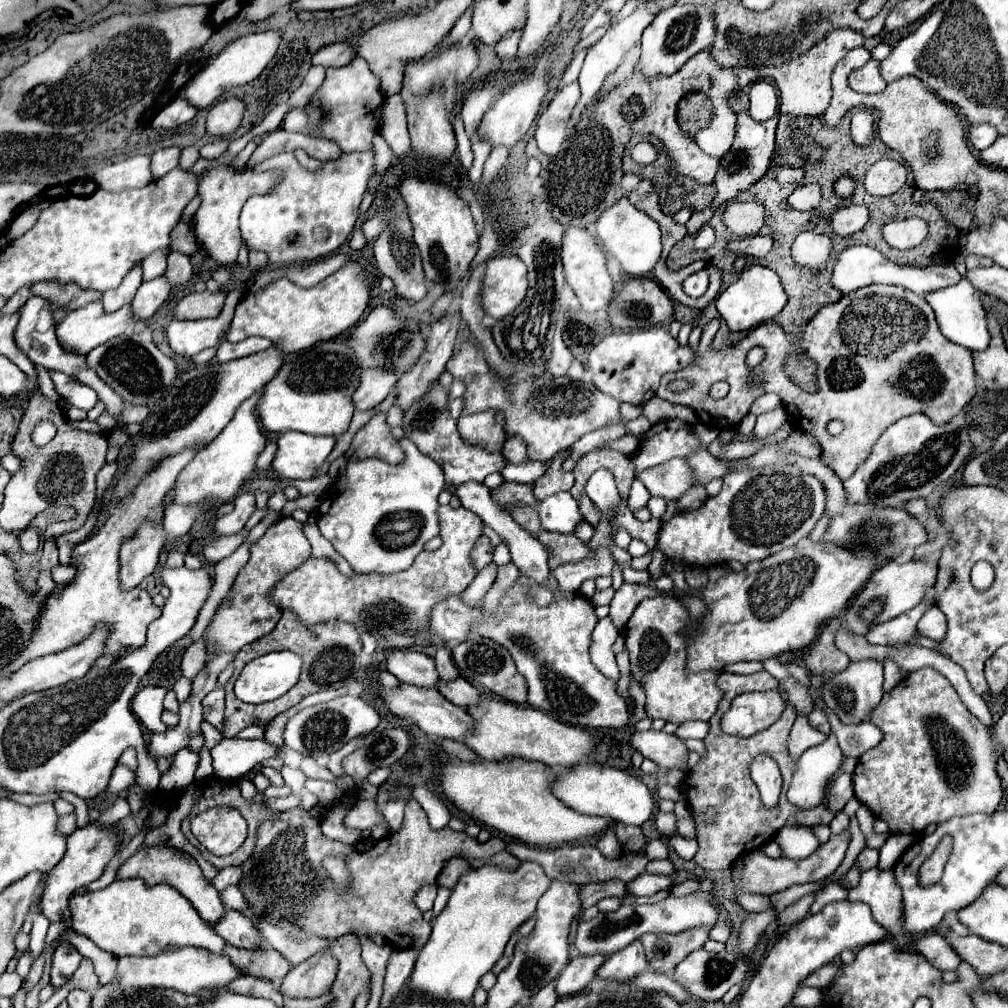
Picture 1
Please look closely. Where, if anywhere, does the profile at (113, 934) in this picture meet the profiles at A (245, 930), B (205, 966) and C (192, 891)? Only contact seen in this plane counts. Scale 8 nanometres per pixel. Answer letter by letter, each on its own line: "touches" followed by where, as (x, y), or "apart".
A: touches (217, 934)
B: touches (169, 949)
C: touches (174, 889)

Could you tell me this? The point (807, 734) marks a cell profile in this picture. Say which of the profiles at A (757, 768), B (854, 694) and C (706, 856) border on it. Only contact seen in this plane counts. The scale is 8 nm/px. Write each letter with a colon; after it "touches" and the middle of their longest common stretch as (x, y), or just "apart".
A: apart
B: apart
C: touches (788, 739)

